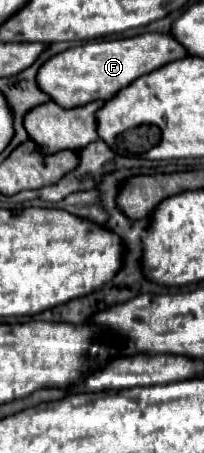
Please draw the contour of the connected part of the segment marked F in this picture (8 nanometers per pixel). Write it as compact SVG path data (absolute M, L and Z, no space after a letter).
M141 34L133 38L91 42L77 48L69 48L51 60L47 60L37 74L37 84L63 108L77 108L93 100L111 100L121 88L127 88L139 76L185 58L187 48L179 44L171 34Z

